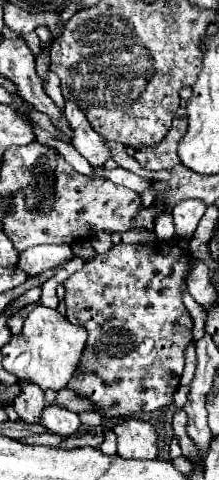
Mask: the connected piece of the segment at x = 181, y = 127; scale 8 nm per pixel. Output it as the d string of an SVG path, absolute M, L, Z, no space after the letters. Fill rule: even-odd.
M183 107L177 109L175 117L173 117L173 125L167 133L167 137L153 145L153 147L141 147L135 149L135 161L151 171L161 171L161 169L171 169L173 165L179 163L179 155L177 155L177 145L181 141L181 137L187 133L187 113Z

